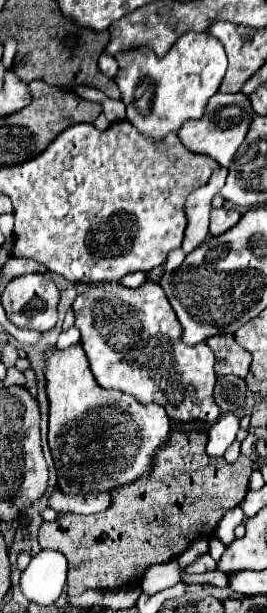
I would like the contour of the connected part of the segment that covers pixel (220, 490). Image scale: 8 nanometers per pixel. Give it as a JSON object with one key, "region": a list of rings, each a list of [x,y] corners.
{"region":[[[173,430],[167,446],[155,454],[155,466],[147,478],[137,478],[129,484],[119,486],[111,492],[111,504],[107,510],[91,516],[79,516],[73,512],[57,512],[55,522],[43,522],[39,528],[39,546],[43,550],[57,550],[67,558],[67,594],[75,596],[85,590],[119,590],[137,586],[145,570],[159,562],[169,562],[175,554],[181,554],[195,536],[209,536],[215,532],[223,514],[245,498],[249,476],[251,476],[251,458],[241,454],[233,464],[227,464],[225,458],[211,458],[205,450],[207,432],[181,432]]]}

